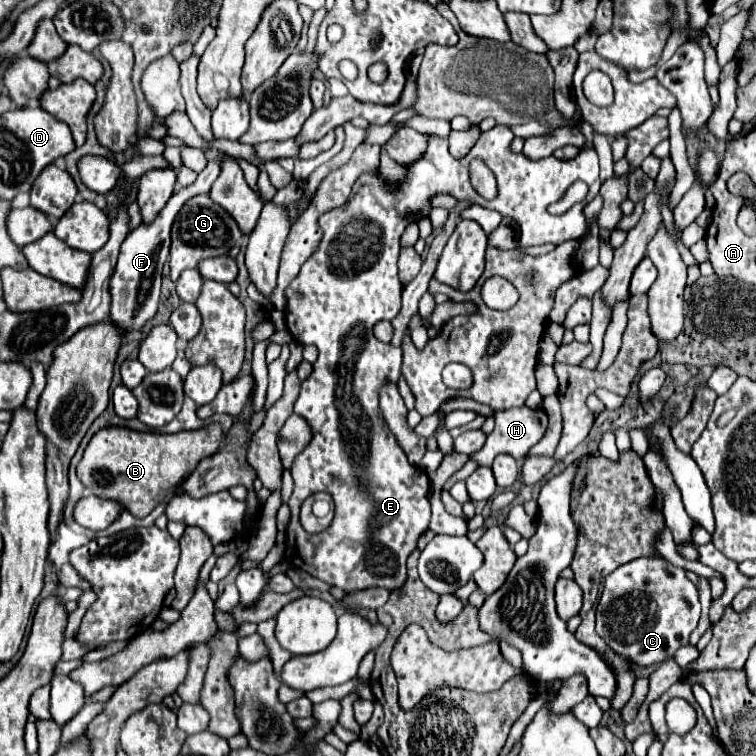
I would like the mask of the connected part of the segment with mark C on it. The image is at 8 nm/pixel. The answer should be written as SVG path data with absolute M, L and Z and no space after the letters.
M642 556L628 564L622 564L604 578L604 590L596 606L596 632L606 640L608 648L630 660L632 666L648 668L670 658L680 646L688 644L690 632L696 628L700 618L698 590L686 576L686 570L672 566L664 558Z

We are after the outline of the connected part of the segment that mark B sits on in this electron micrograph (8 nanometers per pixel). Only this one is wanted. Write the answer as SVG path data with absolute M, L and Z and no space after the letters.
M220 424L178 434L150 434L112 426L112 430L98 430L92 436L80 460L78 478L96 496L118 500L136 518L144 518L194 472L202 458L218 452L222 438Z

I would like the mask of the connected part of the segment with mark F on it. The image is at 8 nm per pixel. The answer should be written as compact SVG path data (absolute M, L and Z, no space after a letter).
M208 160L208 166L198 174L198 178L196 178L196 182L192 186L180 188L178 192L172 194L172 198L164 206L164 210L160 210L160 214L156 216L156 222L152 222L152 226L140 224L122 242L118 264L116 264L116 270L114 270L112 278L110 278L112 304L110 304L110 318L108 318L122 334L130 334L134 330L140 330L156 314L158 300L160 300L162 268L164 268L164 262L168 260L172 222L174 222L180 206L184 206L186 200L190 200L196 194L210 192L214 180L220 176L220 170L222 170L220 160Z

